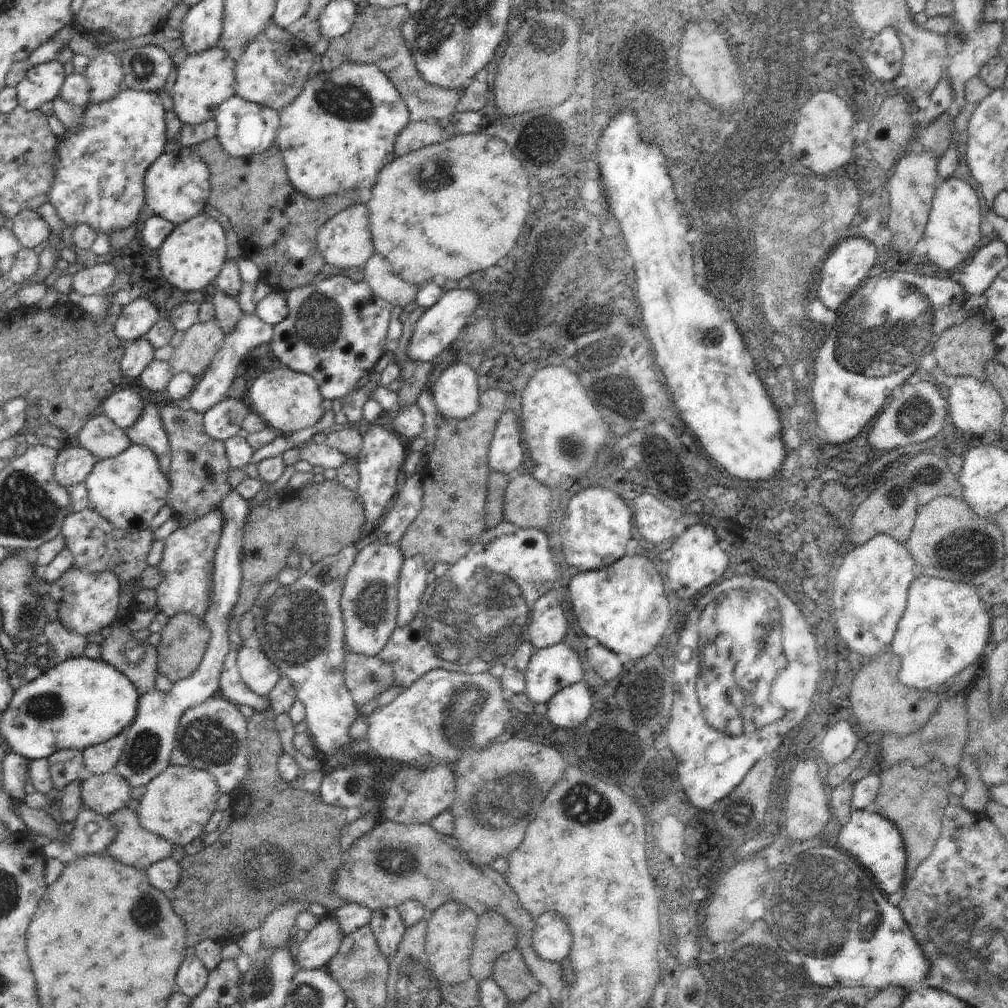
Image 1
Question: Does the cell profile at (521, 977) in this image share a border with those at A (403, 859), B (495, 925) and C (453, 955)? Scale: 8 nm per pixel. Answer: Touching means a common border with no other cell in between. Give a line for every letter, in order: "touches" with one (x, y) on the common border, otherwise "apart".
A: touches (526, 965)
B: touches (497, 959)
C: apart

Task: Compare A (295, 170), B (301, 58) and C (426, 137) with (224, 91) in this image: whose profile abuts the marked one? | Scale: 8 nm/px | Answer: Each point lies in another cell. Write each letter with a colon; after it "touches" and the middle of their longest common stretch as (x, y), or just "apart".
A: apart
B: touches (234, 77)
C: apart

